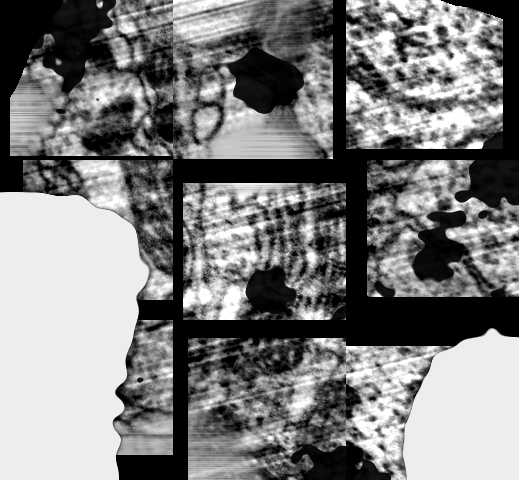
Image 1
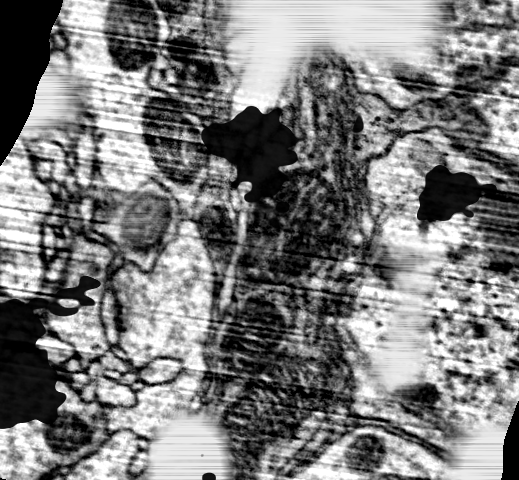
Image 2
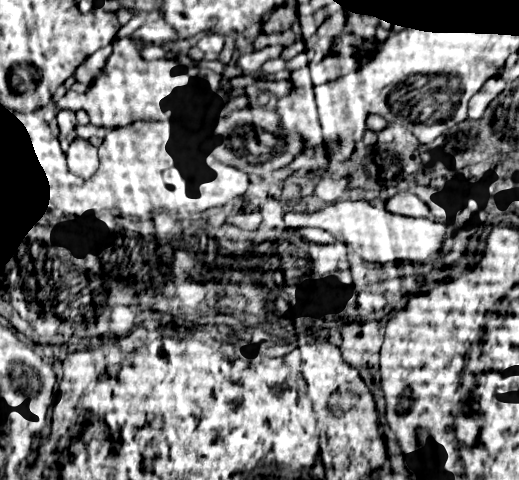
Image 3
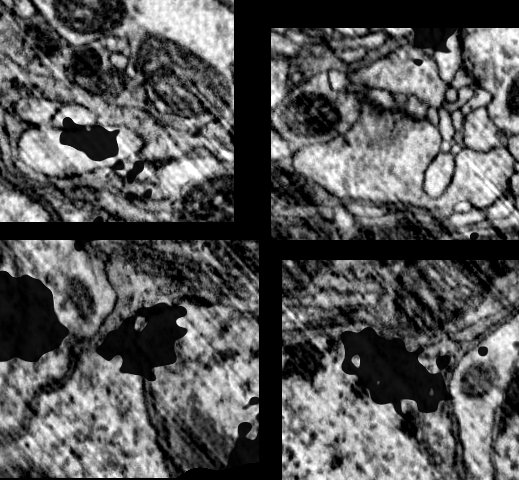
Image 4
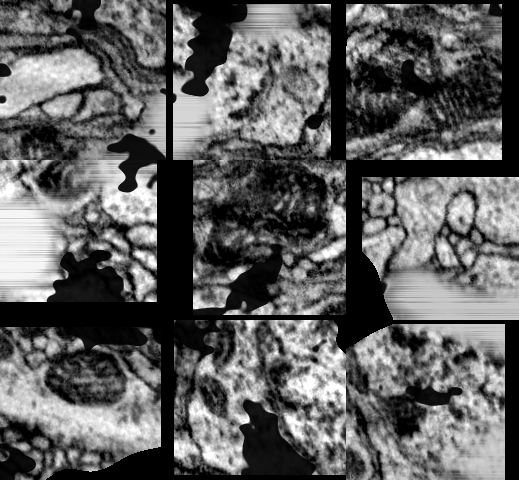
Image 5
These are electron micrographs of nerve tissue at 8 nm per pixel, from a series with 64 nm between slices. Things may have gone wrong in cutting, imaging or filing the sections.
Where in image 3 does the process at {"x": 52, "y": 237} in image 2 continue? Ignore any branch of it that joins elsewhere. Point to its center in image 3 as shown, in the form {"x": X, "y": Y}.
{"x": 210, "y": 44}

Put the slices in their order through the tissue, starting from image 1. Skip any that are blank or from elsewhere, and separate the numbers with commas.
1, 4, 2, 5, 3

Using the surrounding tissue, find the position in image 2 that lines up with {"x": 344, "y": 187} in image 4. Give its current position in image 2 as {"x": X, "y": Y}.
{"x": 206, "y": 280}

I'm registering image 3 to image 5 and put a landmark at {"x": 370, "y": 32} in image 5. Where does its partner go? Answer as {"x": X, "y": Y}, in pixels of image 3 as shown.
{"x": 53, "y": 338}

